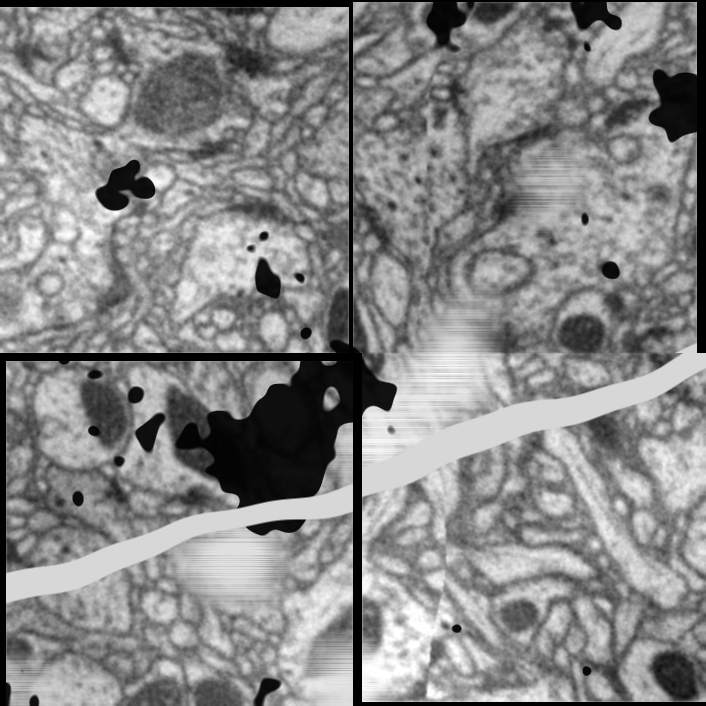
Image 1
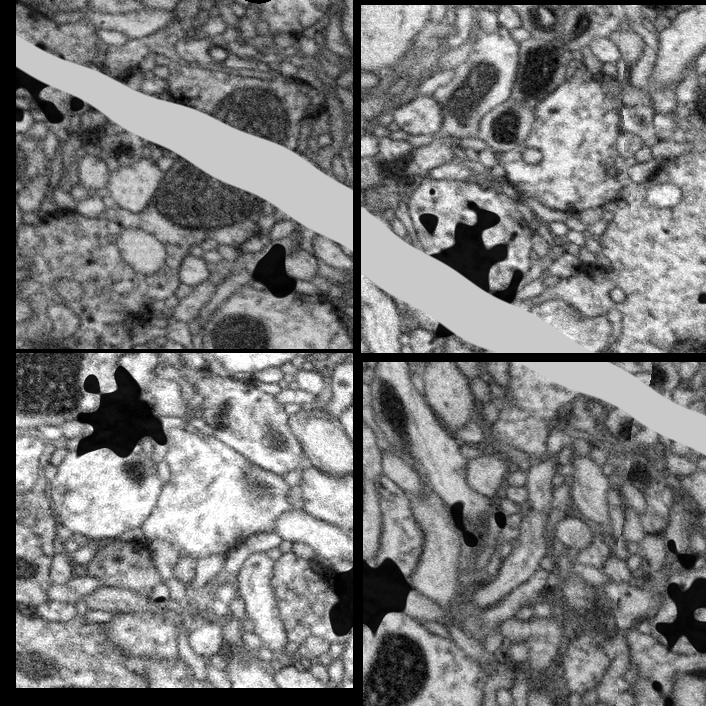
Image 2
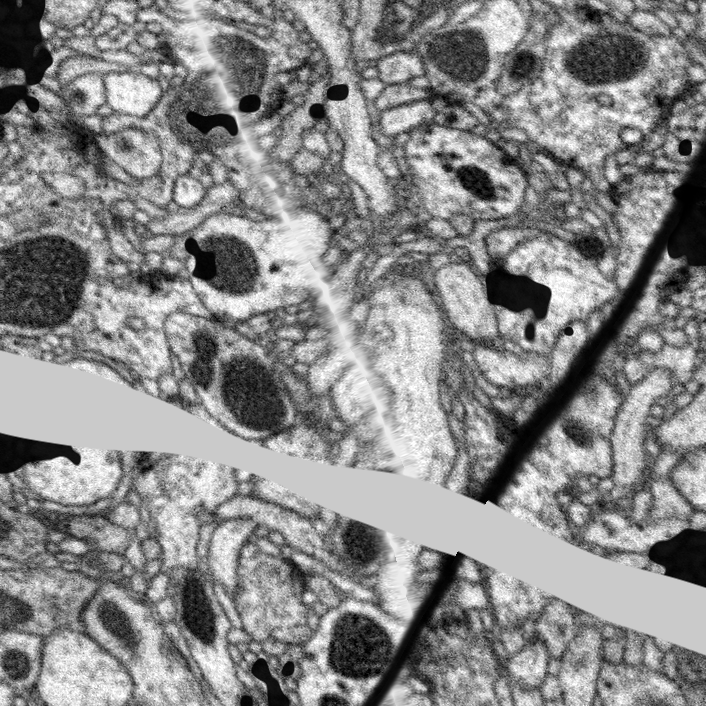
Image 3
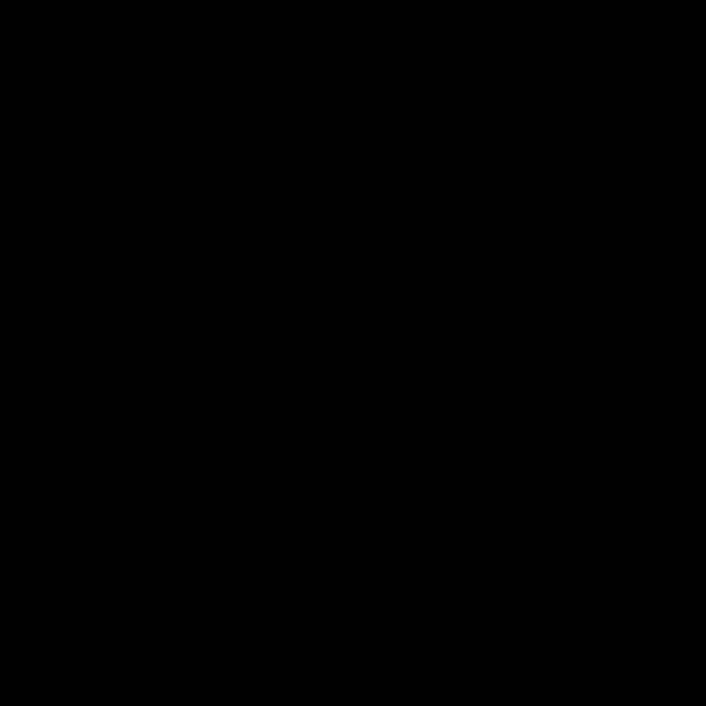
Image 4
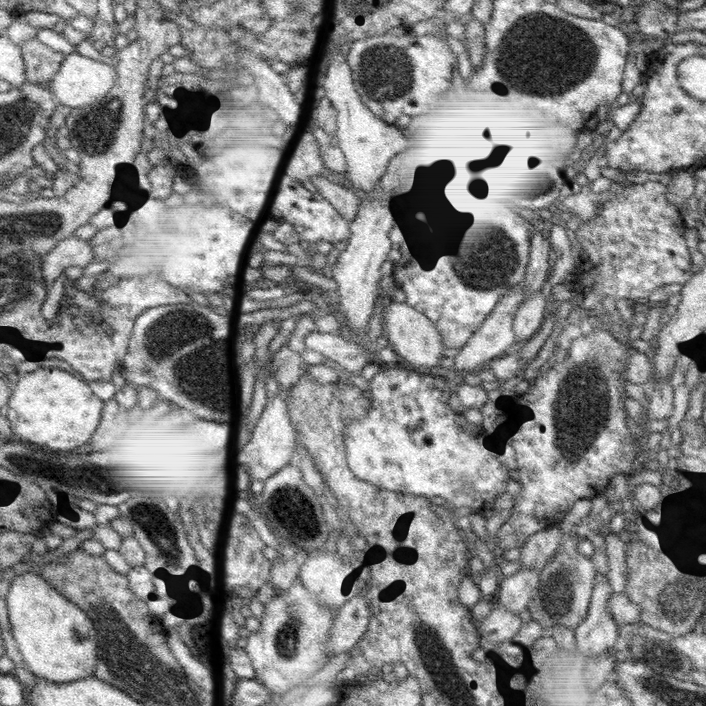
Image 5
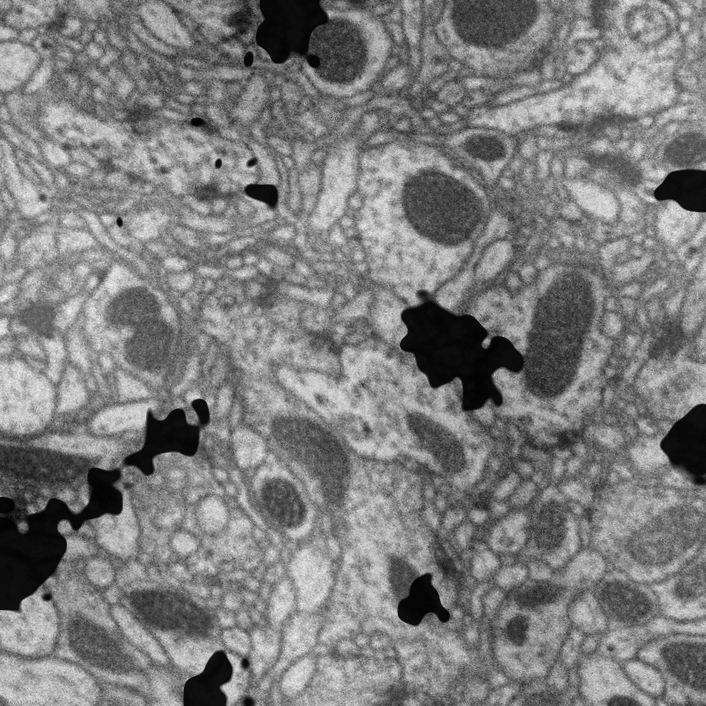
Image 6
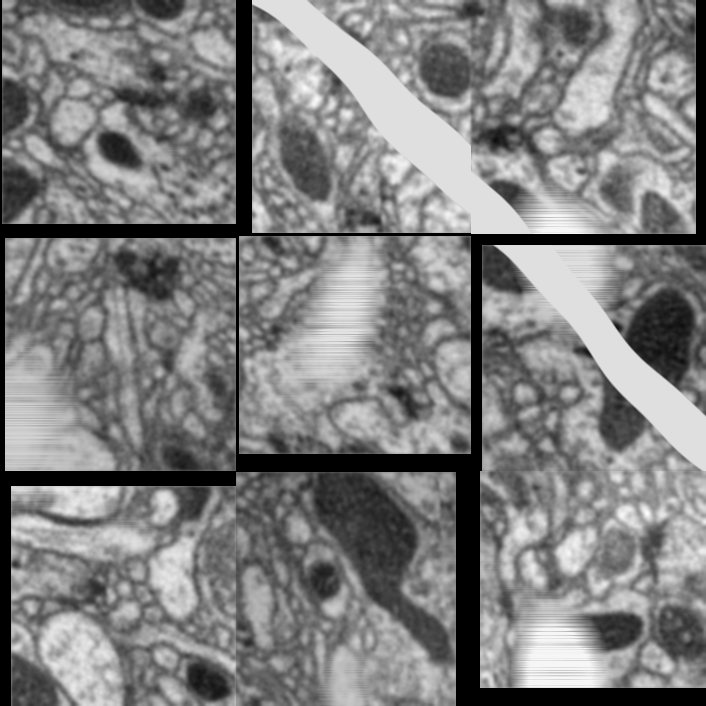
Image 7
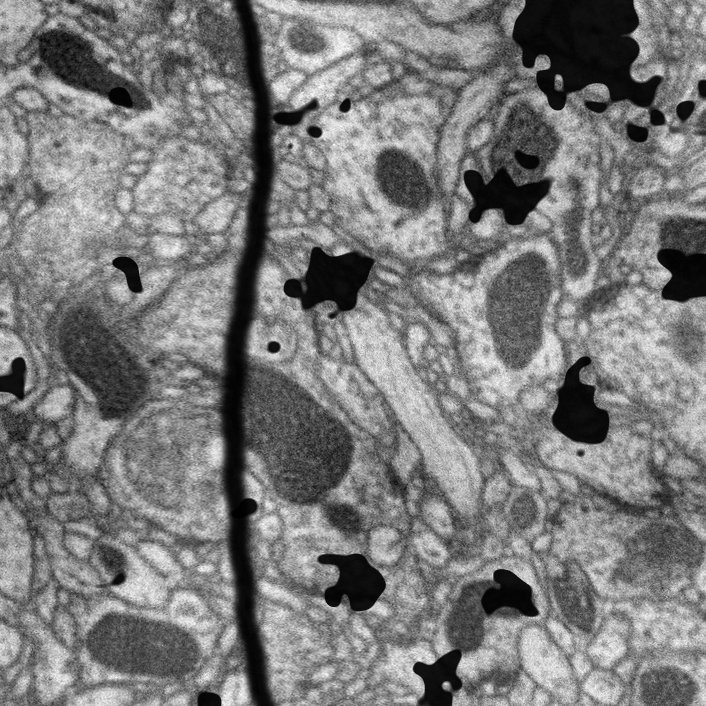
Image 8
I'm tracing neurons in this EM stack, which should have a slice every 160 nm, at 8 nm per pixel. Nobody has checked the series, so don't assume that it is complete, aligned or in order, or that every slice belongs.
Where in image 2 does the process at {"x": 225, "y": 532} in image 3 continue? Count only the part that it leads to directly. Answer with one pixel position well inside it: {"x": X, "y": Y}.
{"x": 254, "y": 577}

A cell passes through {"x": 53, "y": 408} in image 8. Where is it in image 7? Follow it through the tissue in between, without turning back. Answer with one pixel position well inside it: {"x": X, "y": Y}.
{"x": 164, "y": 505}

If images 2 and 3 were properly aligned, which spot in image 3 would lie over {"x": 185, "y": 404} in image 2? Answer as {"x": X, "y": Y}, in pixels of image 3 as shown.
{"x": 177, "y": 344}

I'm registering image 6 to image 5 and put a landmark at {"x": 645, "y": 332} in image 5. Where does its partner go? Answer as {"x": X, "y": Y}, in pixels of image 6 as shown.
{"x": 611, "y": 283}

